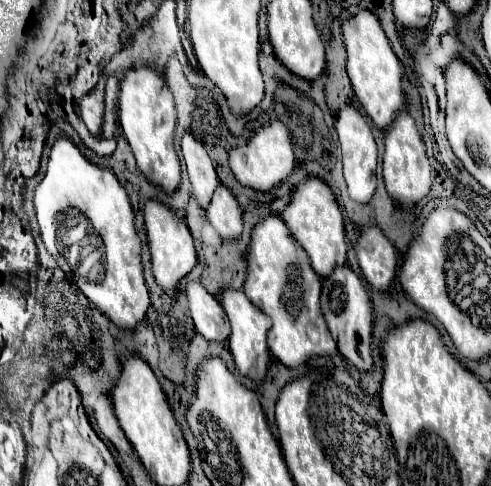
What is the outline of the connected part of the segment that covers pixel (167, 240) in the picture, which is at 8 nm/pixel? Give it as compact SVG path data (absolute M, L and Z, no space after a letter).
M154 200L146 202L144 220L146 220L146 232L148 232L148 246L152 254L154 278L156 282L160 282L160 286L164 286L164 290L174 294L176 284L196 266L196 250L194 250L190 230L172 210L168 210L164 204Z

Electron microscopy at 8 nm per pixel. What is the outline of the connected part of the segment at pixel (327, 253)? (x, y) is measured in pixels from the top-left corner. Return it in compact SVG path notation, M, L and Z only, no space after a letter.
M308 178L300 186L296 186L290 204L284 208L280 216L286 222L292 236L296 238L296 242L306 250L316 274L326 278L328 274L332 274L336 266L346 264L348 244L344 236L344 220L340 206L336 204L336 198L326 182L322 182L320 178Z

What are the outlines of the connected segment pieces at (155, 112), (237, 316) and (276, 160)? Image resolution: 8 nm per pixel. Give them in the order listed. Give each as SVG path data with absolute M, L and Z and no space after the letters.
M132 68L120 84L118 100L118 122L124 138L128 140L140 172L160 186L164 192L174 192L180 184L180 160L174 150L174 128L176 128L176 108L170 88L160 74L150 68Z
M232 288L224 290L220 296L220 302L222 302L222 308L226 310L230 326L232 326L232 334L228 338L228 348L234 356L236 368L240 370L240 374L244 374L246 378L250 378L254 382L264 380L270 360L272 360L268 344L266 344L268 330L270 330L270 318L264 312L260 312L260 308L256 308L242 290L232 290Z
M276 120L276 122L260 128L258 132L254 132L254 136L248 140L246 146L234 148L230 152L230 168L242 186L248 186L248 188L254 188L260 192L268 192L276 184L284 182L296 168L292 142L290 142L290 134L288 134L286 126Z

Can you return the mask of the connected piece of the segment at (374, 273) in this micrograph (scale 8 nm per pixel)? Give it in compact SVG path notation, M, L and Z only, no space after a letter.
M368 226L358 238L356 252L366 282L374 290L386 292L398 268L398 252L392 242L378 226Z

